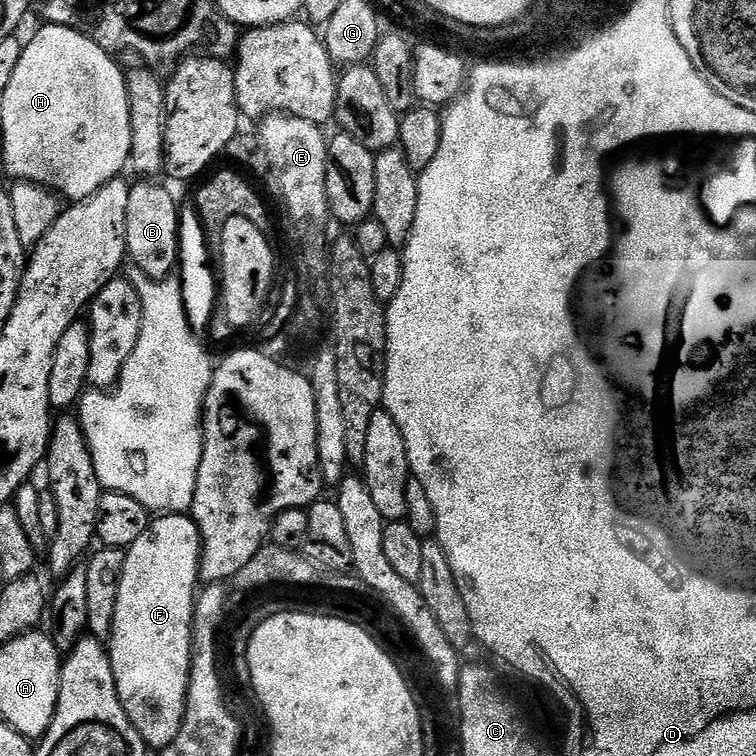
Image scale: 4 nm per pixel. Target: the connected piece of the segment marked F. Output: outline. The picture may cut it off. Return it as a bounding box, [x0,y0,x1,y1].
[108,514,200,750]

